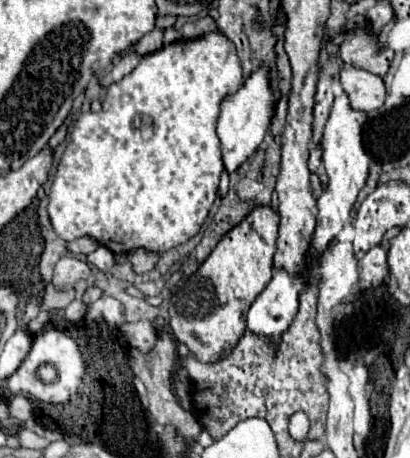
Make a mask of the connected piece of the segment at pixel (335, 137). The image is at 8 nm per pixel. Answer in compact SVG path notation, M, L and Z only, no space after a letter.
M340 92L334 98L326 128L324 128L324 138L322 138L322 164L326 168L328 174L328 188L324 190L324 194L318 198L318 222L316 222L316 232L314 232L314 254L312 256L320 256L328 250L330 240L342 230L344 222L350 220L350 210L352 204L356 202L358 192L364 188L366 180L368 180L368 164L370 164L370 154L364 146L364 140L360 140L358 134L358 118L368 118L366 112L358 112L354 108L350 108L350 100L346 96L346 92Z

